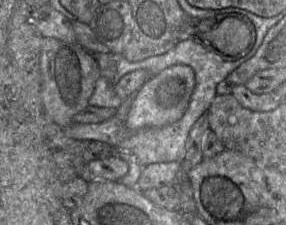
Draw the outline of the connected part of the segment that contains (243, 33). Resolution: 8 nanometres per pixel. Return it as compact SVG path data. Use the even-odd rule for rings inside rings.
M221 17L221 20L213 23L212 29L202 33L202 38L203 41L208 41L210 47L220 56L237 56L251 43L252 31L250 25L241 19Z

